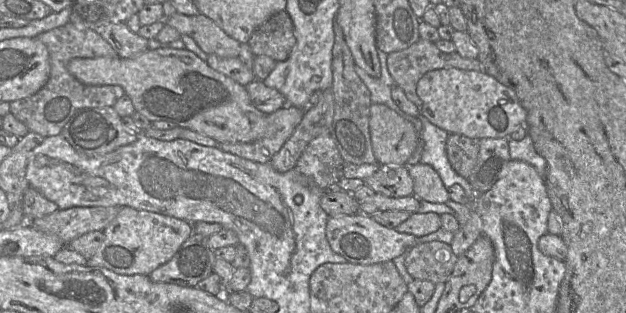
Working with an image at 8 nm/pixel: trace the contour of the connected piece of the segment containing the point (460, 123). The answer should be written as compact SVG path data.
M442 68L424 74L417 83L422 101L420 116L449 134L473 139L509 138L519 126L525 126L527 113L515 92L484 71Z

